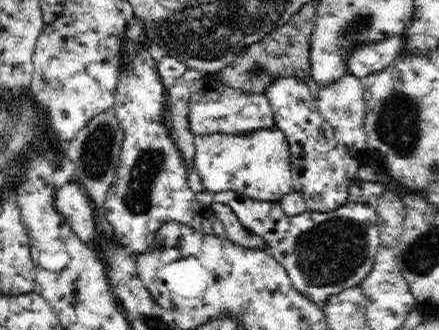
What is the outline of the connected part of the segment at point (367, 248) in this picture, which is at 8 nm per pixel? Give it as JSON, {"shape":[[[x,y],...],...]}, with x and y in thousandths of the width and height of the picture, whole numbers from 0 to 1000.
{"shape":[[[809,542],[786,624],[761,642],[697,636],[674,655],[656,655],[633,609],[579,606],[526,576],[490,582],[483,594],[485,612],[528,627],[563,697],[606,724],[613,767],[651,815],[670,873],[736,933],[752,897],[818,867],[850,818],[866,745],[856,621],[875,579],[875,561],[861,548]]]}

